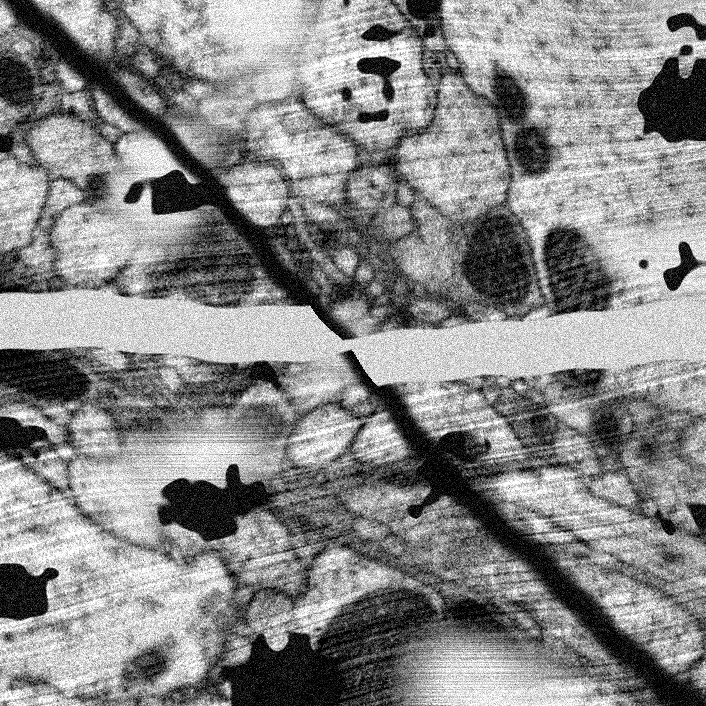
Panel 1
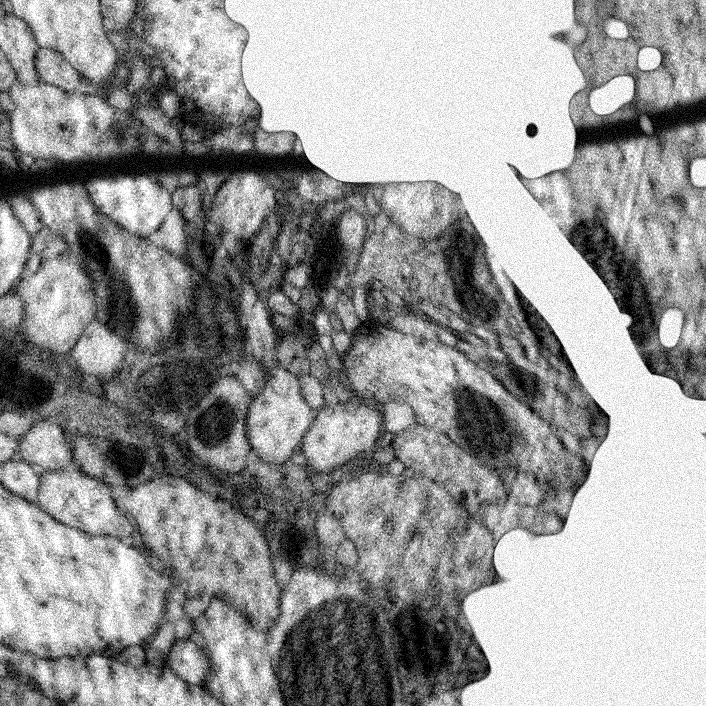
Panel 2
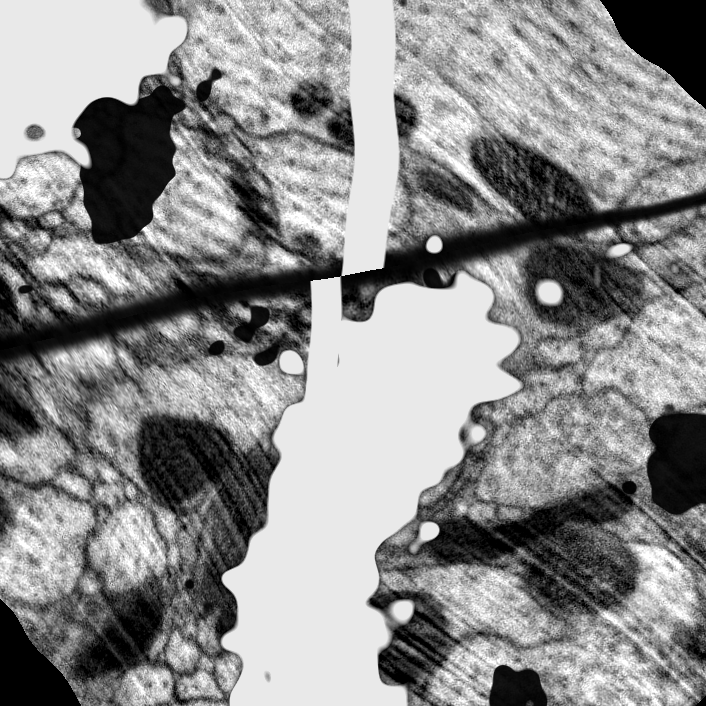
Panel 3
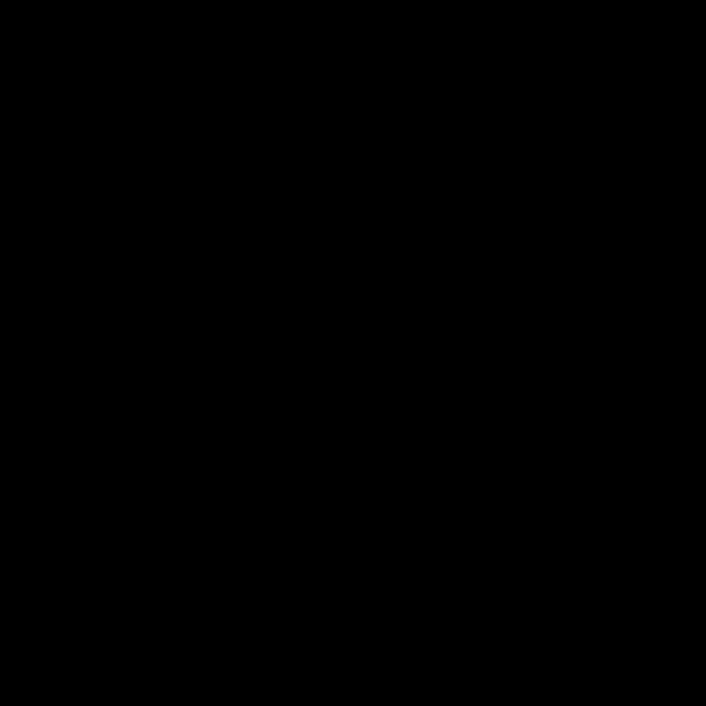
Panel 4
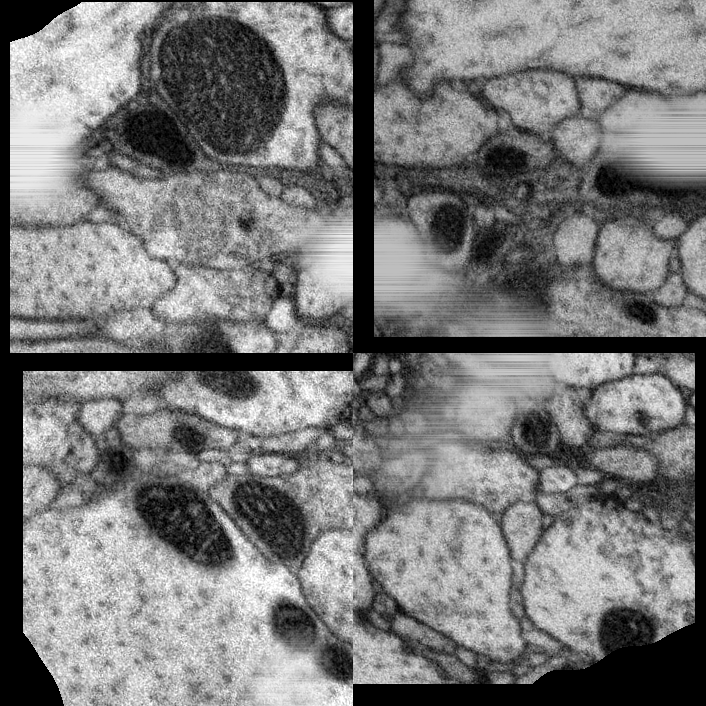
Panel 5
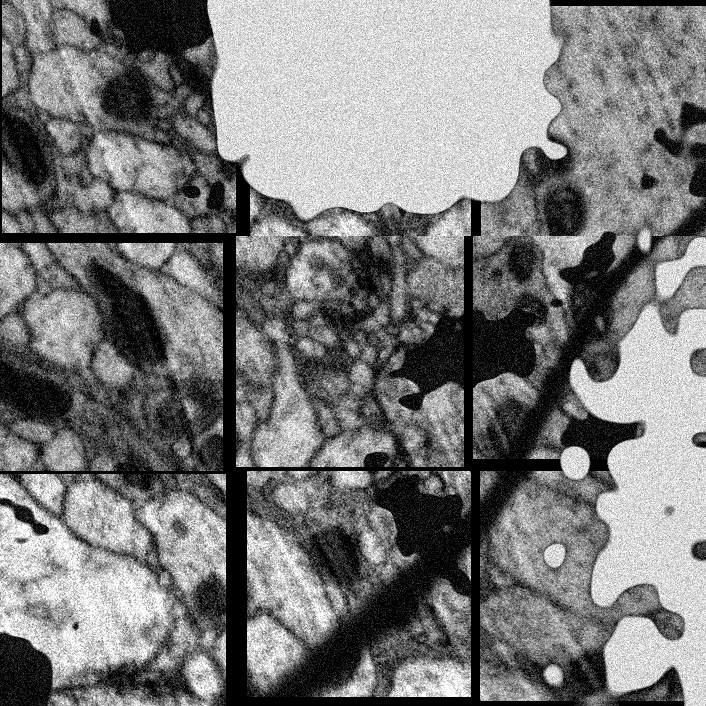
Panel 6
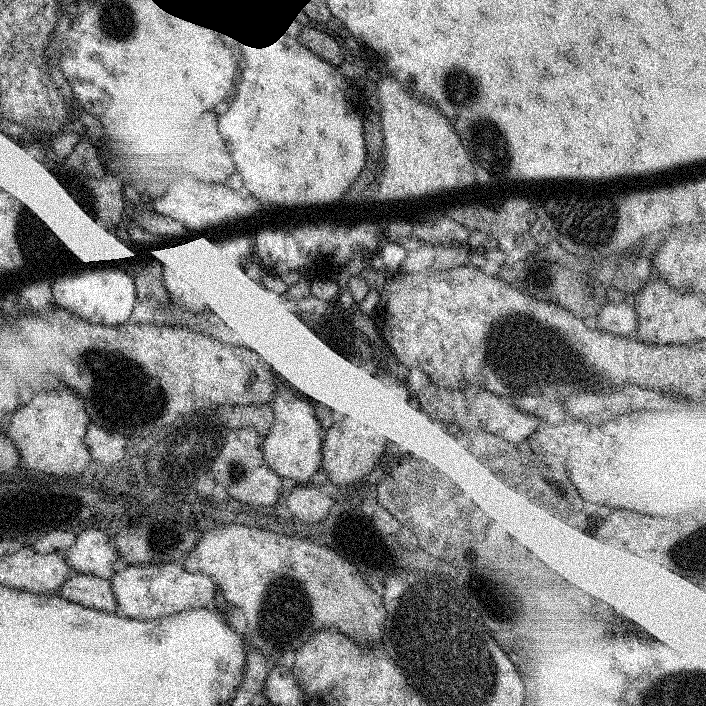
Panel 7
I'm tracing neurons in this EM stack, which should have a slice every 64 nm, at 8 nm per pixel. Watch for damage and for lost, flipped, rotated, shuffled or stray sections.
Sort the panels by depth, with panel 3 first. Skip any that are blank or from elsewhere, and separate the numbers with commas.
3, 7, 6, 2, 5, 1

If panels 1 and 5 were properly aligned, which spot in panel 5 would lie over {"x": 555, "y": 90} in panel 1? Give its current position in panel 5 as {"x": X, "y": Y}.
{"x": 310, "y": 704}

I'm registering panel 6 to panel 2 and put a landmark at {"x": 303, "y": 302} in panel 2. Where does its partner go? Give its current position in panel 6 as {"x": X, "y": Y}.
{"x": 333, "y": 325}

